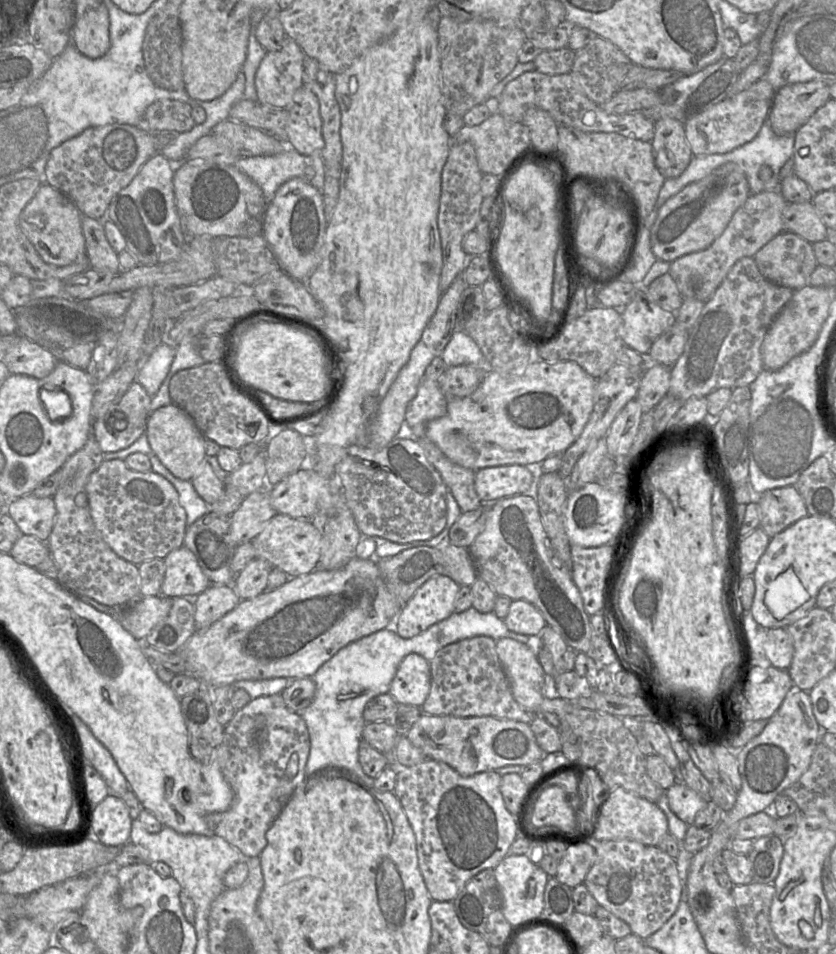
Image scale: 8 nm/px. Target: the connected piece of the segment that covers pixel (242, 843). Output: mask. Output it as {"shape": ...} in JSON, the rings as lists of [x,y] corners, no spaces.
{"shape":[[[281,694],[251,699],[247,705],[236,711],[224,727],[223,741],[218,746],[220,769],[234,793],[234,798],[228,810],[206,815],[206,823],[214,835],[238,849],[244,858],[259,856],[267,845],[266,832],[295,789],[306,778],[305,767],[309,751],[310,738],[305,721],[300,713],[287,708]]]}

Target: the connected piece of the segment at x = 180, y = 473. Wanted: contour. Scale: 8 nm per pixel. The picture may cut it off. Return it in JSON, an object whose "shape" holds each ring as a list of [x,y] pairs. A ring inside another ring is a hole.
{"shape":[[[171,403],[153,411],[147,421],[146,435],[153,454],[178,479],[191,481],[205,463],[205,438],[193,419]]]}

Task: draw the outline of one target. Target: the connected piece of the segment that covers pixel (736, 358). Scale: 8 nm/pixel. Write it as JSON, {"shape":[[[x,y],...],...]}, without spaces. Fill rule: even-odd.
{"shape":[[[743,257],[730,269],[725,279],[708,300],[689,331],[685,349],[670,368],[669,394],[686,401],[692,397],[707,397],[719,388],[735,389],[750,386],[763,370],[761,345],[776,316],[791,300],[795,290],[777,285],[759,271],[754,257]]]}

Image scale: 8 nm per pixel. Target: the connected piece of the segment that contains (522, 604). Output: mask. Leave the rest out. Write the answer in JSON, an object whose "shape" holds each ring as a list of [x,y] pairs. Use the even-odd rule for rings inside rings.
{"shape":[[[513,600],[504,622],[509,630],[523,635],[540,635],[547,625],[539,610],[526,600]]]}

